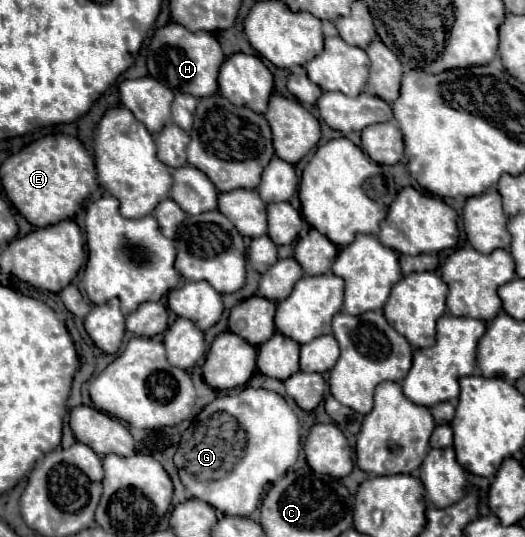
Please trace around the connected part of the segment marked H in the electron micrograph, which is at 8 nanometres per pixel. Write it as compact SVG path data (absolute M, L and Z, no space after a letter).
M168 22L158 28L148 46L148 72L172 92L192 94L196 98L214 96L218 92L218 70L224 62L224 52L210 32L190 32L178 22Z

